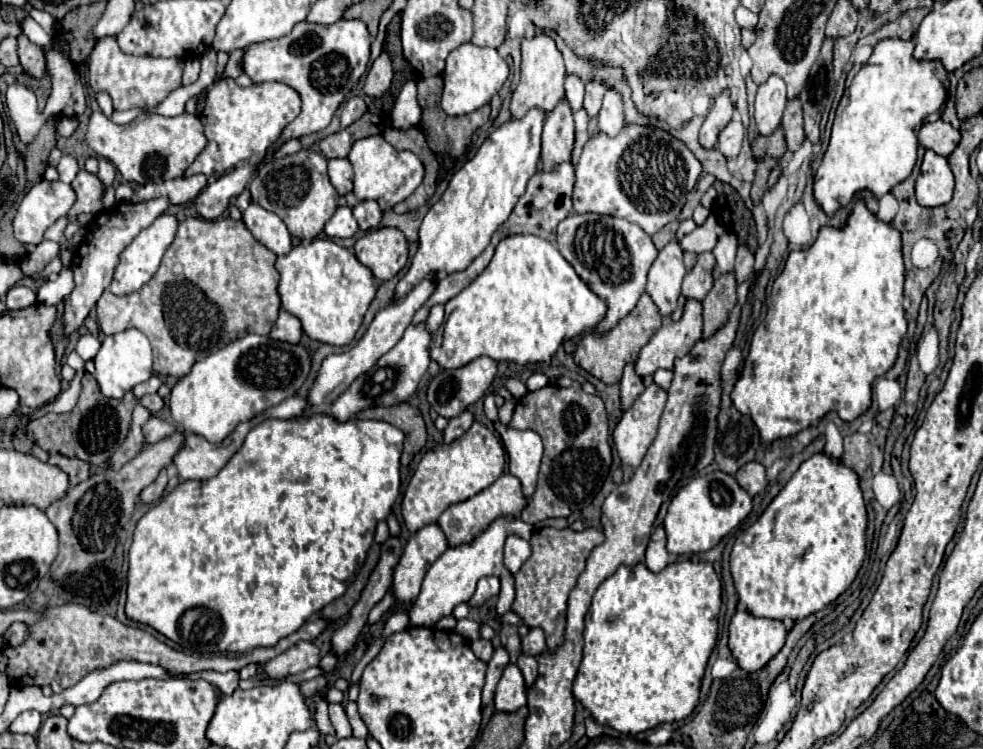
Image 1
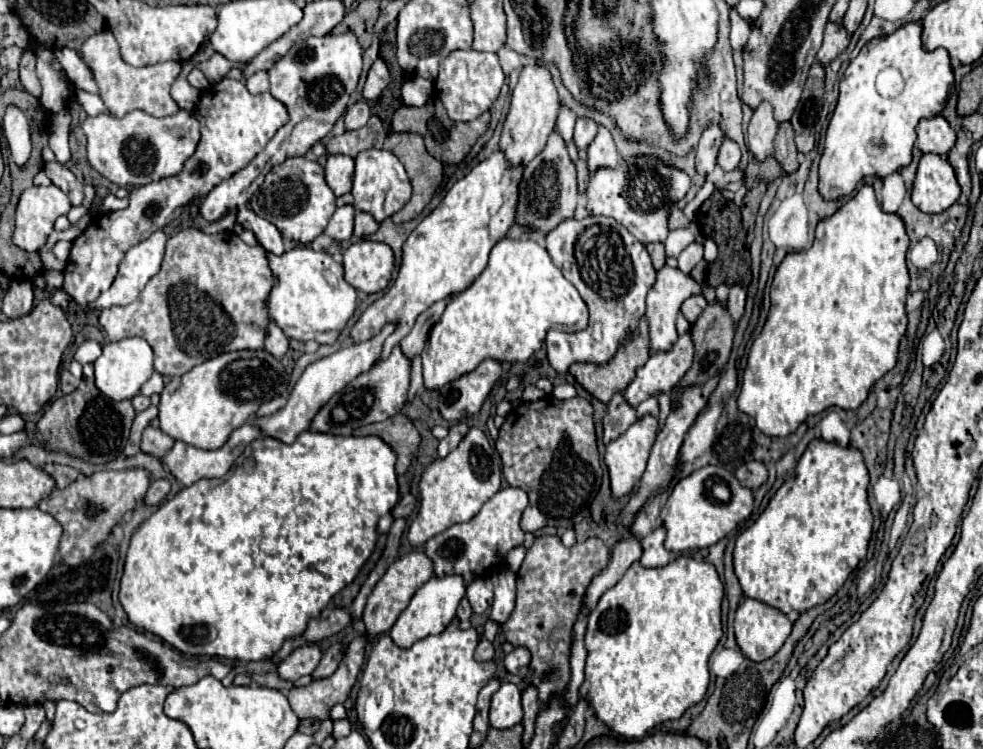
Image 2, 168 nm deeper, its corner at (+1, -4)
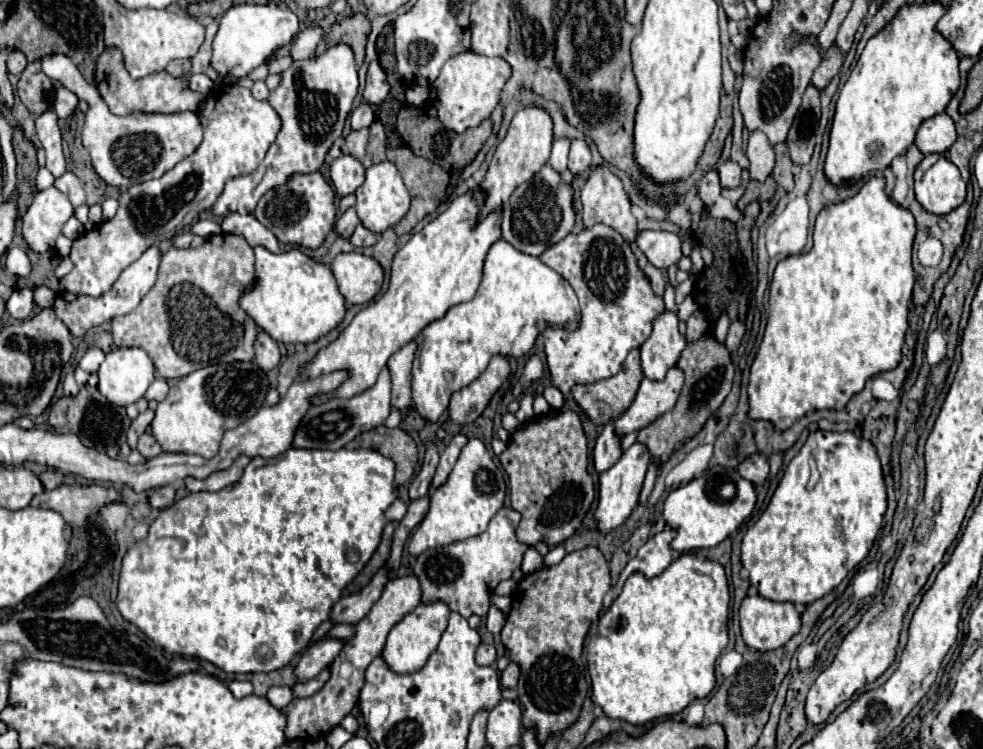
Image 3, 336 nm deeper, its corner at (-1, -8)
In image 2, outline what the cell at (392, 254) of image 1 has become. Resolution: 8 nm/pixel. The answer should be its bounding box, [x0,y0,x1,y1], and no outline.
[343,240,393,294]

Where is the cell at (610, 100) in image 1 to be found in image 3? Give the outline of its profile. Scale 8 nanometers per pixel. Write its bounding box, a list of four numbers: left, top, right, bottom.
[581,164,637,242]

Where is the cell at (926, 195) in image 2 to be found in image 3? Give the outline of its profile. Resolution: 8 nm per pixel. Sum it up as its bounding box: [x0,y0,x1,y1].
[915,154,965,216]

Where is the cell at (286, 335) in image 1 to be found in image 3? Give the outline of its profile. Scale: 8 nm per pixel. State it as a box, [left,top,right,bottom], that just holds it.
[255,328,281,372]

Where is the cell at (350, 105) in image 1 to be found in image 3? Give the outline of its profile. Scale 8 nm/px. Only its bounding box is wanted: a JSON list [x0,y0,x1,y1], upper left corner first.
[351,102,375,130]

